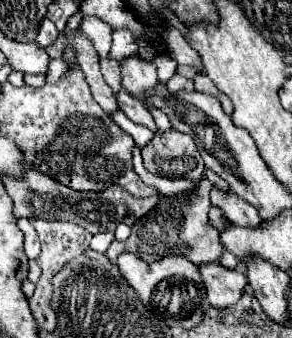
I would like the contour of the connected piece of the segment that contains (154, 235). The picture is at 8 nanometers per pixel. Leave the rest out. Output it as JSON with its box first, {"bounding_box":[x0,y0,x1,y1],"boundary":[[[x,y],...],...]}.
{"bounding_box":[106,170,228,264],"boundary":[[[212,170],[204,172],[204,178],[198,184],[196,196],[182,196],[182,198],[166,198],[160,200],[140,222],[132,226],[132,234],[128,240],[118,242],[114,240],[106,252],[110,260],[116,260],[122,252],[132,252],[138,258],[144,258],[144,262],[154,262],[170,254],[184,254],[194,264],[214,262],[218,260],[220,252],[224,250],[220,244],[220,232],[216,232],[208,224],[208,210],[210,210],[210,198],[208,192],[212,186],[218,186],[222,190],[228,190],[228,182],[224,182],[220,176],[216,176]]]}

